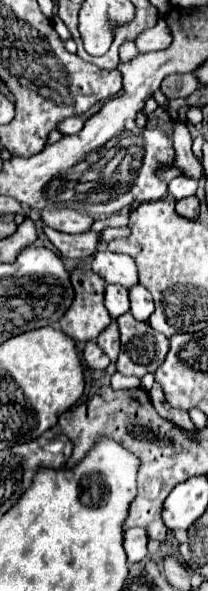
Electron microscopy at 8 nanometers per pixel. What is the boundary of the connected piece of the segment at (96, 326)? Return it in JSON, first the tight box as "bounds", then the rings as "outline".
{"bounds":[61,267,111,343],"outline":[[[75,267],[71,271],[71,285],[75,291],[73,303],[61,317],[61,329],[73,337],[77,343],[95,341],[97,335],[109,327],[111,317],[103,305],[105,281],[85,267]]]}

